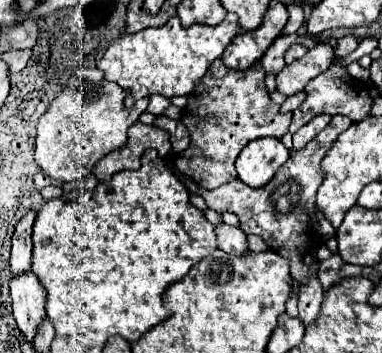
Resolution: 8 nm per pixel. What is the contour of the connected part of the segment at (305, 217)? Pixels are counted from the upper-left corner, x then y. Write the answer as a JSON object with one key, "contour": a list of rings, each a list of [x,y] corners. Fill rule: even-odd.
{"contour":[[[333,116],[331,124],[325,130],[321,130],[307,146],[303,146],[301,150],[293,150],[289,156],[289,162],[285,162],[285,166],[281,166],[281,170],[277,170],[277,174],[261,188],[251,188],[251,186],[243,184],[239,178],[235,178],[215,190],[205,190],[175,170],[175,166],[171,162],[173,152],[169,152],[165,156],[165,162],[167,162],[167,168],[185,184],[185,188],[191,194],[203,196],[203,200],[207,202],[207,206],[211,210],[215,210],[219,214],[233,212],[239,218],[239,228],[245,234],[261,236],[273,252],[289,258],[291,260],[291,276],[297,282],[301,282],[305,278],[305,274],[319,268],[319,264],[321,264],[315,256],[317,248],[321,246],[319,224],[315,218],[315,194],[323,182],[321,160],[327,156],[327,152],[331,150],[333,142],[339,138],[339,134],[349,128],[349,124],[351,124],[349,118]]]}

